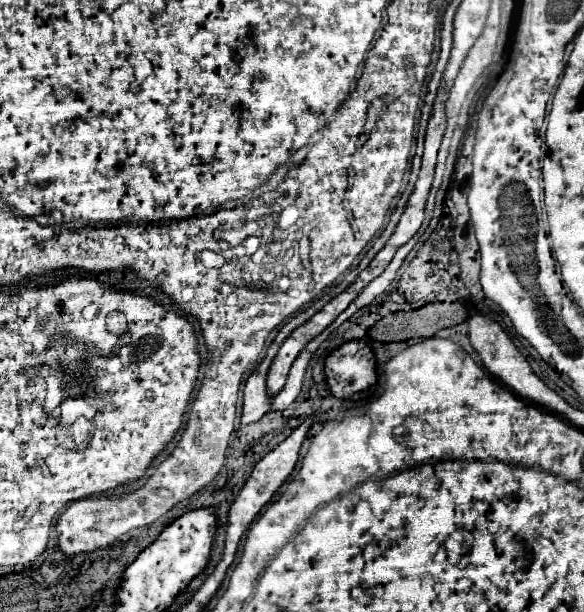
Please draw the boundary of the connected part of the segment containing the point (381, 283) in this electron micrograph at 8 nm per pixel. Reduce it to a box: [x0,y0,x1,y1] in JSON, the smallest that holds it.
[341,258,405,316]

